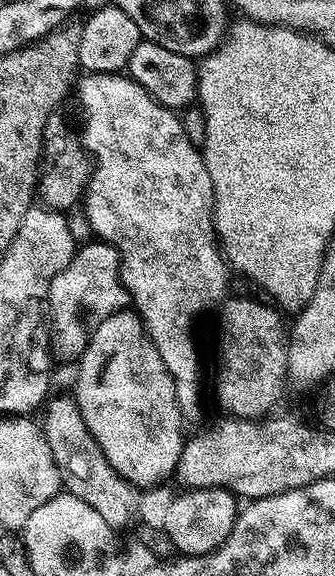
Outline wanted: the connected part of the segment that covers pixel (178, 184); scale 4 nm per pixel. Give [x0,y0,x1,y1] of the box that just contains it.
[78,74,230,419]

